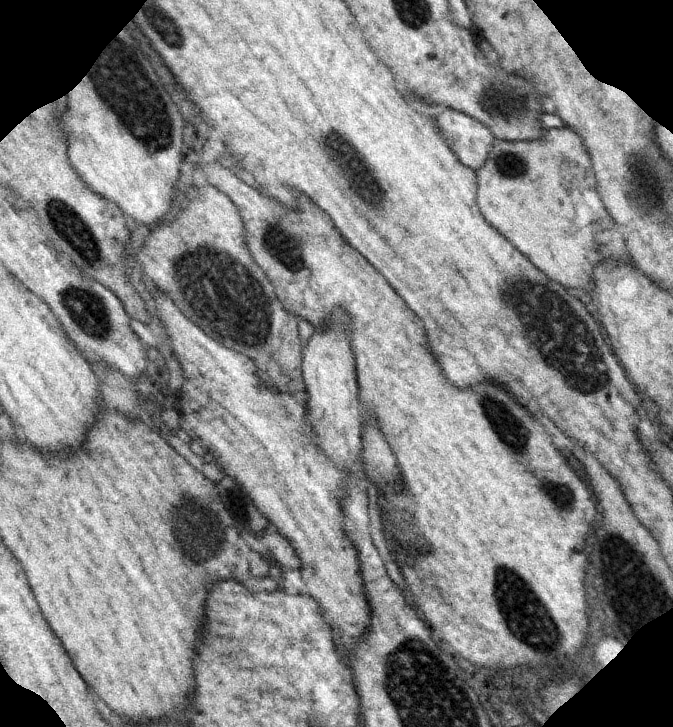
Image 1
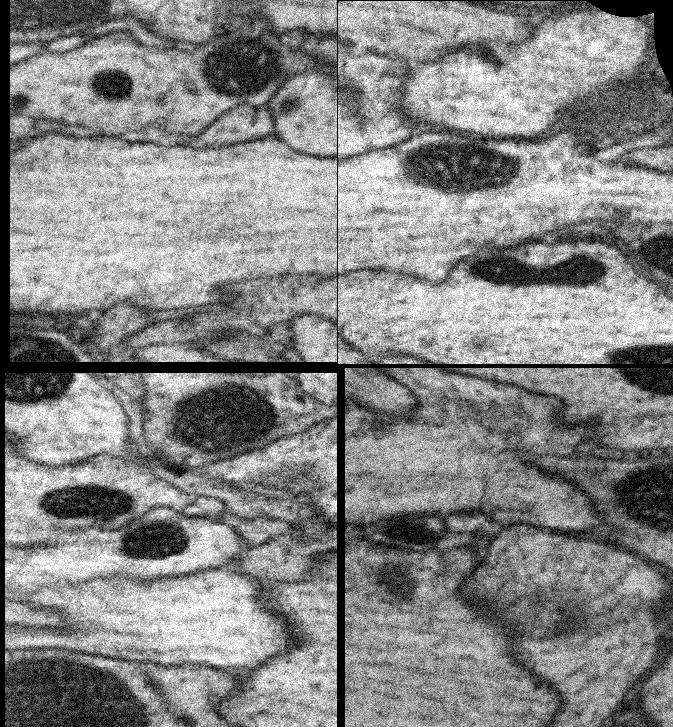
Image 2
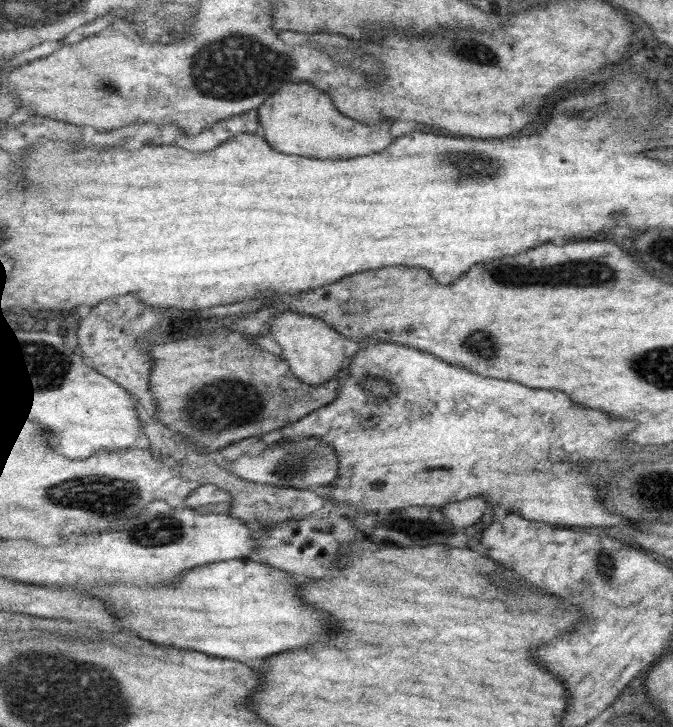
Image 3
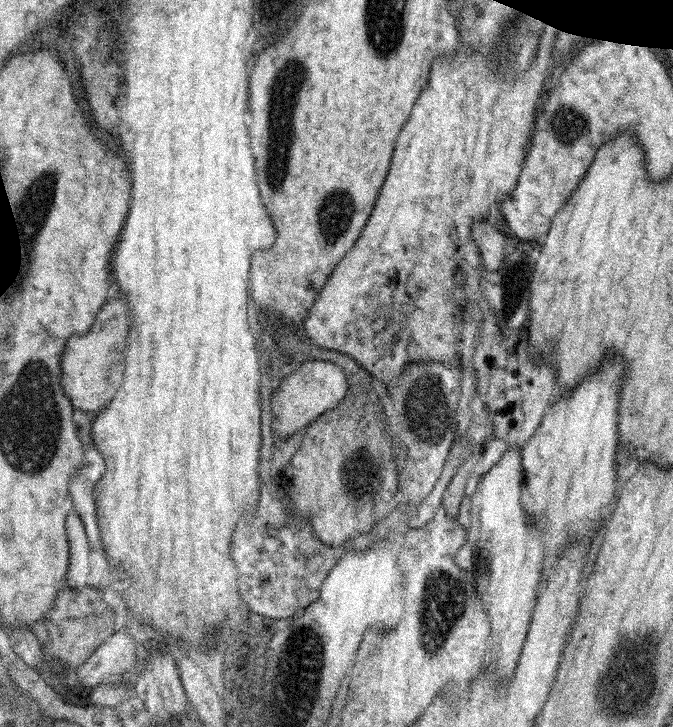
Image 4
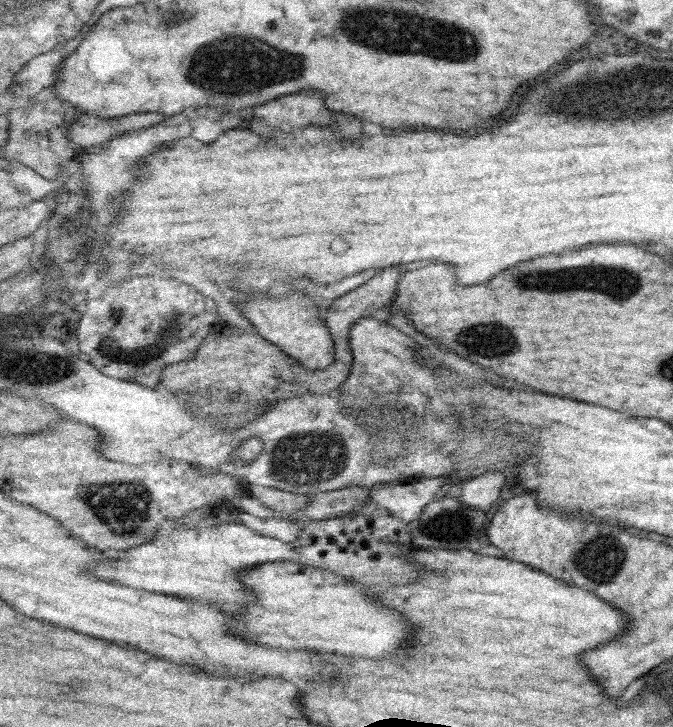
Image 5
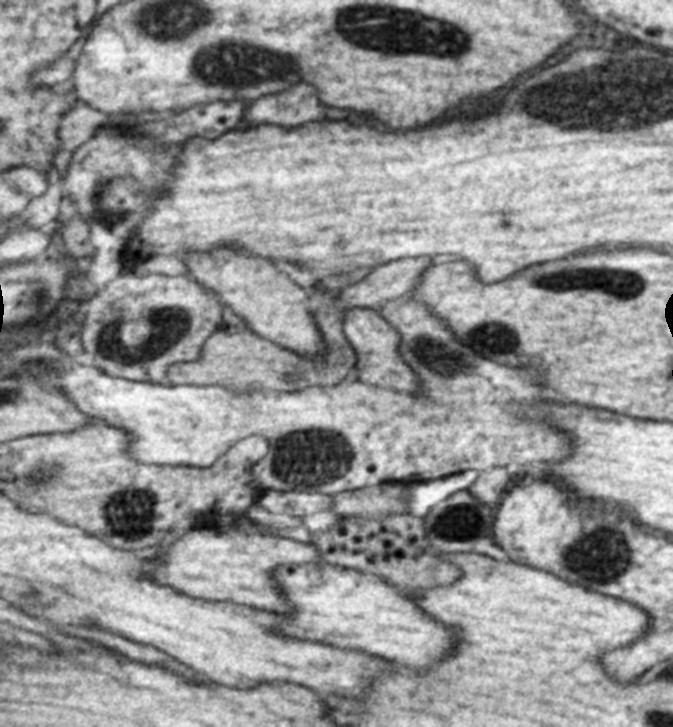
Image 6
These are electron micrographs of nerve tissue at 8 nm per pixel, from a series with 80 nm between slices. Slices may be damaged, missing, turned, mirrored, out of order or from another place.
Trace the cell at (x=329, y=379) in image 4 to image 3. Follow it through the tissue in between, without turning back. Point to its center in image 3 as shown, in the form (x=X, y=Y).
(x=317, y=352)

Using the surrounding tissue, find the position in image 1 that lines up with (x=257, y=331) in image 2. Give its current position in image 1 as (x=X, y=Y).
(x=306, y=274)

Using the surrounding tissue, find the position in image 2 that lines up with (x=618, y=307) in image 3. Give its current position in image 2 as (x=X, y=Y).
(x=619, y=307)

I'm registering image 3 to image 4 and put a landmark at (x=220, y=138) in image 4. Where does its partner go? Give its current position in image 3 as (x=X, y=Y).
(x=545, y=218)

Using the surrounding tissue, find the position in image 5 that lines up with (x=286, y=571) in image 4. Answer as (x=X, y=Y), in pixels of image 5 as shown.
(x=124, y=341)

